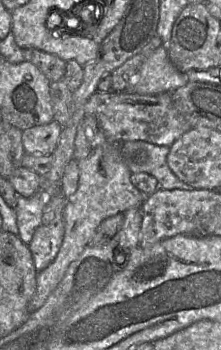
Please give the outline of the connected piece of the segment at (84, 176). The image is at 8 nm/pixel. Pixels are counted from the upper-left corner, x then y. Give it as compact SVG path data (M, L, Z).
M107 140L88 158L77 161L78 189L68 198L63 209L65 225L63 242L54 261L37 273L37 287L28 305L29 313L39 310L44 305L49 295L63 280L70 264L79 258L105 219L118 213L125 213L131 208L141 208L144 203L146 197L131 183L132 172L122 159L119 147L119 143Z

